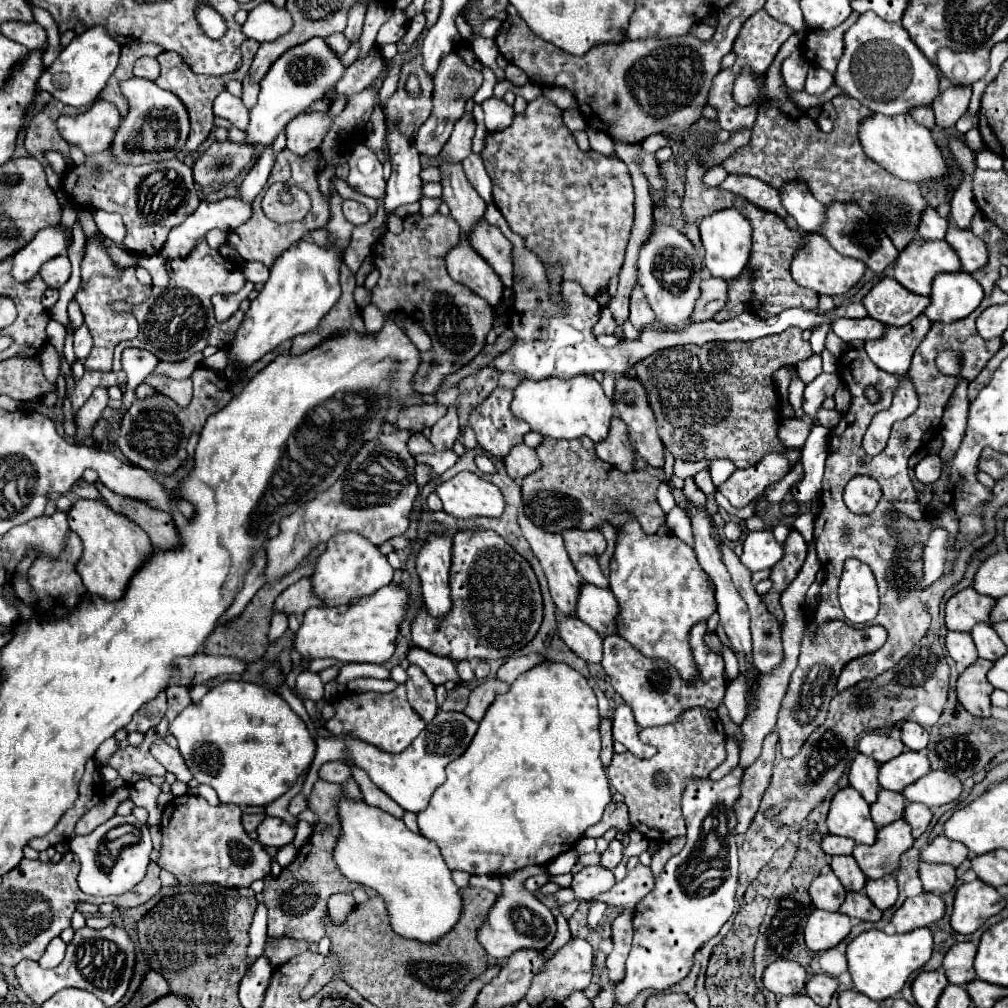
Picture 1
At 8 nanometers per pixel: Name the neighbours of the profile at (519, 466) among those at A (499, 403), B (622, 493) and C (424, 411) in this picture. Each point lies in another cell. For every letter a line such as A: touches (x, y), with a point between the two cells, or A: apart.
A: touches (511, 449)
B: touches (540, 466)
C: apart

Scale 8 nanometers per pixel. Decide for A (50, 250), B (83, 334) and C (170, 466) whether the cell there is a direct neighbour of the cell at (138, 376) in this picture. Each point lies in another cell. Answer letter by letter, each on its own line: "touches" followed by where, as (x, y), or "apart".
A: apart
B: apart
C: touches (129, 407)

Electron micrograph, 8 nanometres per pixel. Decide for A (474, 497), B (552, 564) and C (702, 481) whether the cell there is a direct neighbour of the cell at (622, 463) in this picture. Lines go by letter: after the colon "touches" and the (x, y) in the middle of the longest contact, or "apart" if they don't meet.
A: apart
B: apart
C: apart

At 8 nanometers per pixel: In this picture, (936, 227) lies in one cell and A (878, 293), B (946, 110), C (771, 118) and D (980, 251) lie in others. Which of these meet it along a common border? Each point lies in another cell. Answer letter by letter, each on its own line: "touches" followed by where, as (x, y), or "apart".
A: apart
B: apart
C: touches (920, 221)
D: touches (946, 230)

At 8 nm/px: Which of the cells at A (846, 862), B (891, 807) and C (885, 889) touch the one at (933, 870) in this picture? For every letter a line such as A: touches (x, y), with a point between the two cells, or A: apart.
A: apart
B: apart
C: apart

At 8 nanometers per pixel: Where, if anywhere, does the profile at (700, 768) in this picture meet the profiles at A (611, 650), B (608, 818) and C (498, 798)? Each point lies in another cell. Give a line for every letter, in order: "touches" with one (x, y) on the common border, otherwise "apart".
A: touches (678, 717)
B: touches (628, 813)
C: touches (608, 779)

